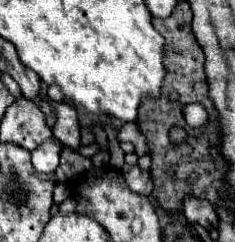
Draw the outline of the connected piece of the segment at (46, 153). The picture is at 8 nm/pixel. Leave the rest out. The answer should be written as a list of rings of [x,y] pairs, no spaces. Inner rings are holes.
[[[49,138],[41,146],[37,146],[37,150],[33,150],[31,154],[33,154],[33,166],[43,174],[51,174],[59,166],[61,144],[55,138]]]

